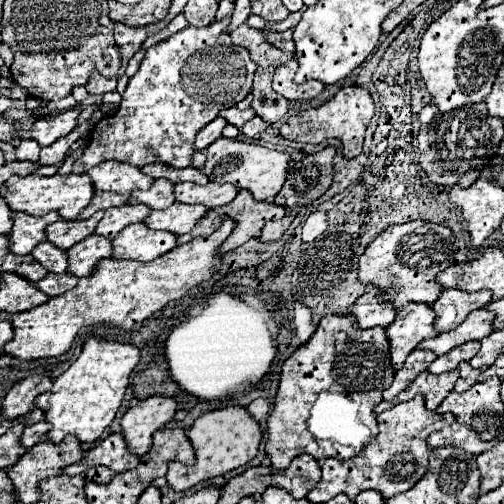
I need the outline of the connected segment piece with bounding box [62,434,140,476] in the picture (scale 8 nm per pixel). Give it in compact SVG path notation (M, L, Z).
M110 434L108 438L98 442L92 450L88 450L80 462L66 466L62 472L68 476L76 476L76 474L82 474L84 470L88 470L92 466L108 466L114 474L120 474L120 472L136 468L138 462L140 462L140 458L126 448L124 436L122 434Z

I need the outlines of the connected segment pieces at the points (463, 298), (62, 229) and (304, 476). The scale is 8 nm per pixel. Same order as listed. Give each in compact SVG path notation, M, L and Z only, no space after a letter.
M448 288L442 292L442 296L432 306L436 312L434 328L438 328L438 332L450 332L456 326L460 326L472 310L484 308L490 302L492 302L492 294L486 290L468 294L468 292L456 290L456 288L452 288L452 290Z
M96 212L92 218L88 220L58 220L54 224L50 224L46 228L46 238L48 242L52 242L56 248L60 250L68 250L70 246L74 246L76 242L84 240L86 236L90 236L98 224L98 220L102 220L104 212Z
M298 456L290 468L272 474L272 486L288 490L294 498L306 498L306 494L318 484L320 466L312 456Z

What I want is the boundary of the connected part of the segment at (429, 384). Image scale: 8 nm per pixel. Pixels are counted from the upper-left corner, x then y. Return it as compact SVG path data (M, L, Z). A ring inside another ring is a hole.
M450 370L446 374L430 374L430 372L422 372L404 392L400 392L394 400L390 402L380 402L374 412L380 414L392 406L396 406L398 402L408 402L410 398L414 398L416 394L422 394L426 398L426 408L436 410L440 406L440 402L454 390L454 384L458 380L458 370Z

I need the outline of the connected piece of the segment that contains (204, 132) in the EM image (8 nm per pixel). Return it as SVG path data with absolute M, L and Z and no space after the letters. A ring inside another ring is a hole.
M216 118L212 120L210 124L206 124L198 134L196 134L196 140L194 140L194 148L196 150L204 150L208 148L214 140L218 140L222 136L222 128L226 126L226 122L222 122L222 118Z

